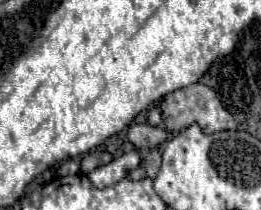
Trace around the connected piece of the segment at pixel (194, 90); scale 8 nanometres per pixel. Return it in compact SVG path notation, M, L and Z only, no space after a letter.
M196 82L188 88L166 94L162 98L162 118L164 118L166 130L172 134L178 134L180 130L188 128L190 124L198 124L206 134L214 134L220 130L236 130L236 122L234 122L232 114L220 104L216 92L202 82Z

